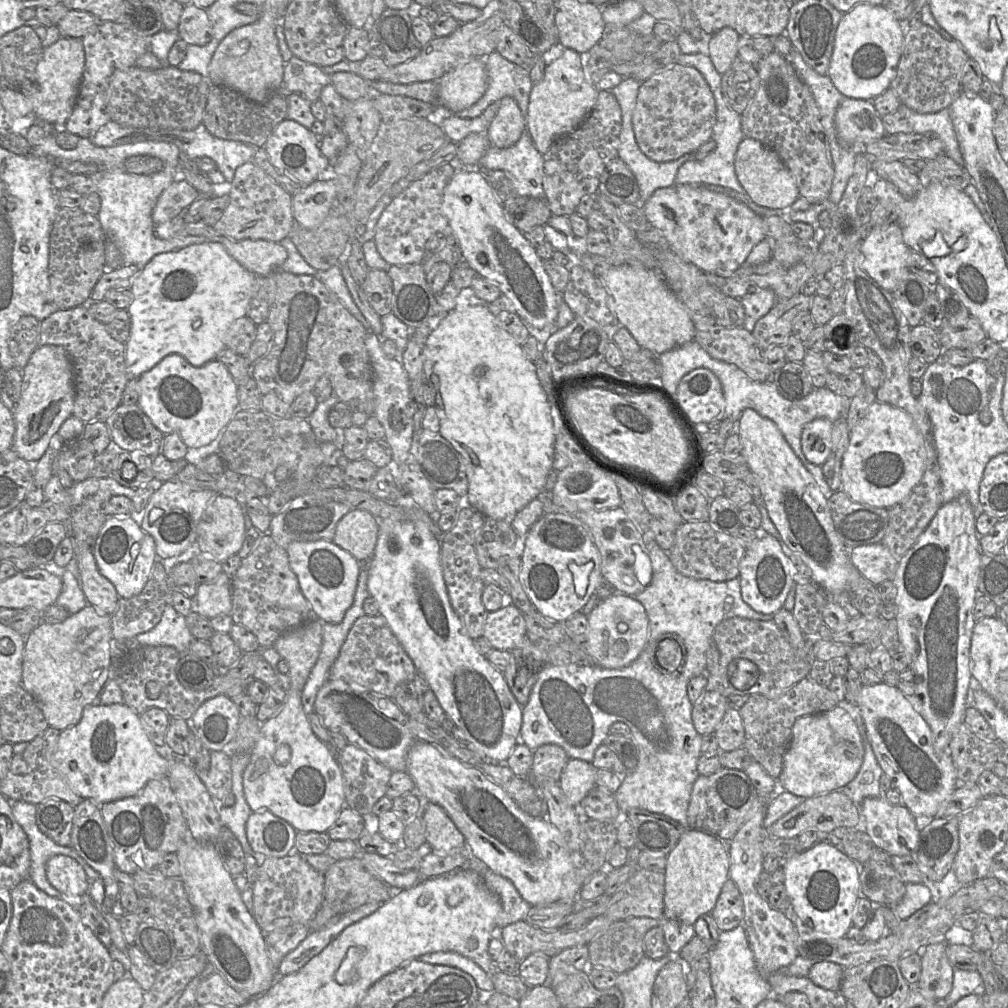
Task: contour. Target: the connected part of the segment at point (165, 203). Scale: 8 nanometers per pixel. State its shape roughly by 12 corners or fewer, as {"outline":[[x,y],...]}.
{"outline":[[186,179],[173,181],[158,197],[152,212],[158,225],[173,218],[201,196]]}

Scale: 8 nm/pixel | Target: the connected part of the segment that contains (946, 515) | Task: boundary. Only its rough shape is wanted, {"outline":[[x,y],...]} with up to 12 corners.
{"outline":[[965,495],[893,577],[920,715],[949,753],[971,686],[982,555]]}

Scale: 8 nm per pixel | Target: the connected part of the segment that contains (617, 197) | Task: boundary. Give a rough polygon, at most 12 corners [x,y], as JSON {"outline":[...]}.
{"outline":[[618,156],[600,176],[598,194],[639,205],[636,177]]}

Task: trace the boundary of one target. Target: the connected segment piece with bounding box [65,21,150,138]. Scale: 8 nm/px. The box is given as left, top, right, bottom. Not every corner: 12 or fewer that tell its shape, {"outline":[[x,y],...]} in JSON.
{"outline":[[99,21],[66,129],[91,138],[110,121],[108,80],[136,66],[150,38]]}

